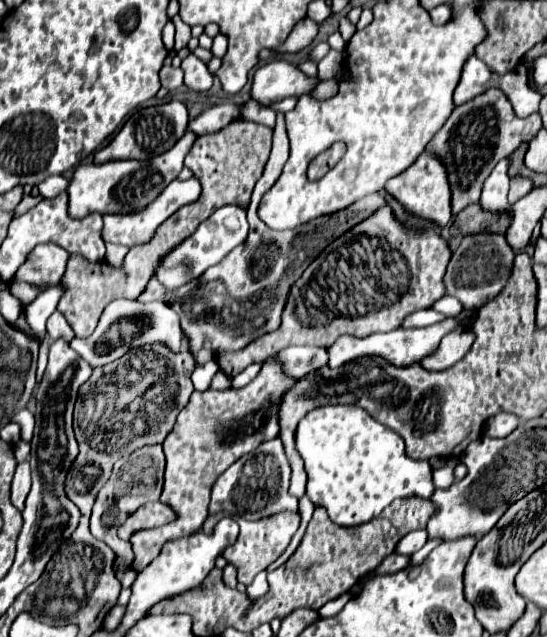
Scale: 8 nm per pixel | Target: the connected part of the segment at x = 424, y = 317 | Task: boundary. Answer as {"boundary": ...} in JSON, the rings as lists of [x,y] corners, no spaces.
{"boundary":[[[432,309],[421,310],[409,315],[402,322],[399,329],[406,330],[407,328],[420,328],[435,324],[445,320],[445,316],[433,311]]]}

